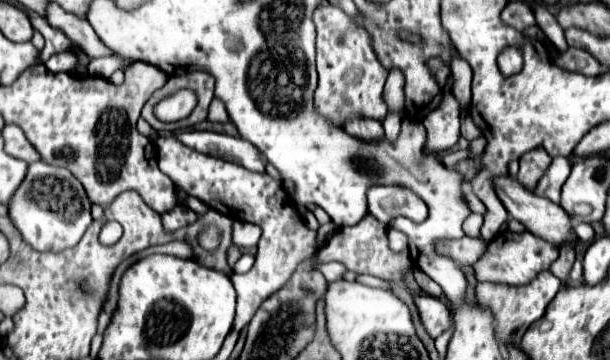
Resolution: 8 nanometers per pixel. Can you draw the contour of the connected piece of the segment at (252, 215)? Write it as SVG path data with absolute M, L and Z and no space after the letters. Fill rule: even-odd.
M158 138L158 168L172 178L172 182L184 188L190 196L202 200L206 206L230 216L232 220L244 220L258 224L262 228L262 238L258 242L256 262L250 272L232 276L232 284L236 288L236 318L234 330L240 332L260 308L260 304L272 296L286 280L290 280L292 272L298 268L300 260L306 260L316 254L316 232L308 230L298 210L292 206L288 192L280 182L270 178L268 174L250 172L238 164L200 154L188 146L184 146L176 138Z

